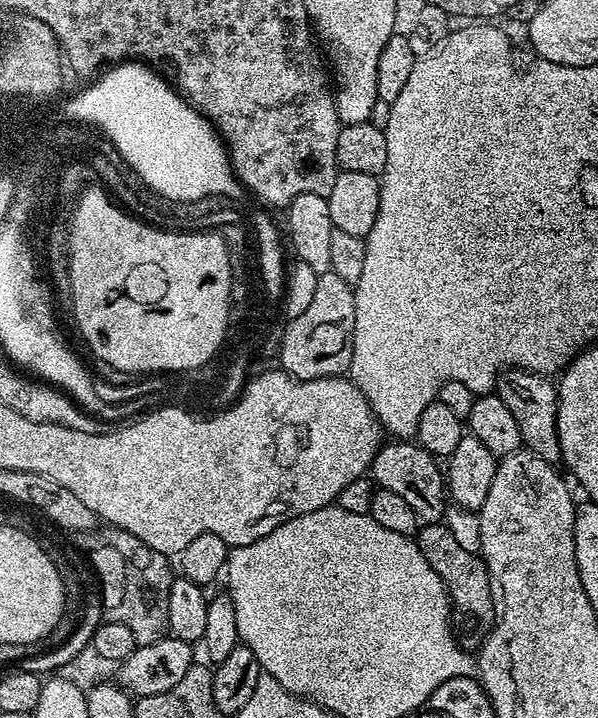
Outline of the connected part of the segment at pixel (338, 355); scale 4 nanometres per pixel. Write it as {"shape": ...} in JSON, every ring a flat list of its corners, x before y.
{"shape":[[331,271,318,276,312,301,306,305,306,310,302,310,302,314,291,317,283,329,279,367,295,380,345,375,352,366,354,318,357,314,356,289,346,282,346,278,338,278,338,274]]}

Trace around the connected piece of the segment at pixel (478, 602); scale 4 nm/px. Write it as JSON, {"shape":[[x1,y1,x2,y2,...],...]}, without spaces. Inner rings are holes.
{"shape":[[444,522,421,523,414,539,416,545,422,550,426,562,434,566,438,578,442,578,444,587,448,590,450,608,458,621,459,631,461,628,466,635,479,637,491,629,488,627,492,624,494,581,488,575,488,567,485,566,483,559,477,553,466,550,456,537,456,532,448,529,446,525,447,523],[458,619,460,619,460,624]]}

